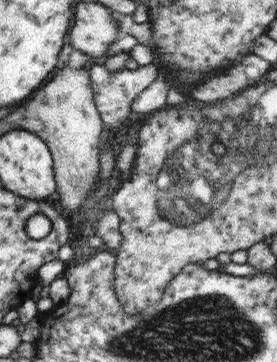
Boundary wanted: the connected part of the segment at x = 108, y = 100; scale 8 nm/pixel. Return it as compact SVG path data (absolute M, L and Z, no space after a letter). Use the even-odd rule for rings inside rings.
M151 63L138 66L135 70L127 70L125 68L118 71L110 71L107 65L93 65L91 68L92 85L96 92L96 105L100 110L100 115L104 119L104 130L117 134L121 130L121 134L125 134L125 126L129 126L129 118L133 118L131 112L131 101L141 92L145 90L156 77L157 67Z

